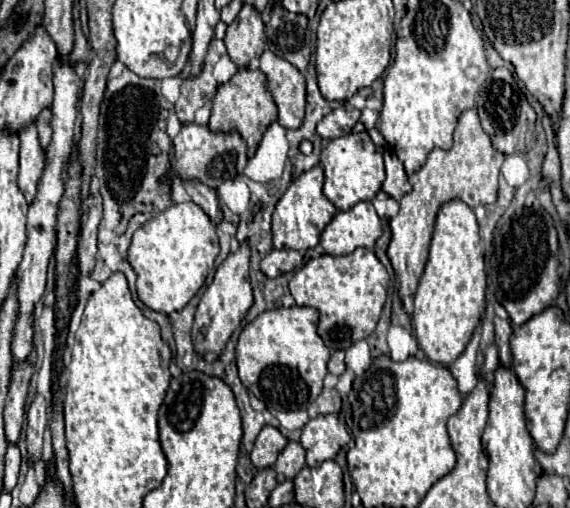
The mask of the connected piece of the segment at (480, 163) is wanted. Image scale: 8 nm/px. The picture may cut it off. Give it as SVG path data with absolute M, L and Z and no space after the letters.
M469 108L457 118L457 126L453 132L453 146L449 150L433 148L427 162L409 176L413 188L401 198L399 202L401 210L389 222L391 244L387 250L395 274L399 278L399 296L403 302L417 290L419 278L423 274L429 256L429 242L439 208L455 198L463 200L471 208L479 204L493 204L497 200L497 178L503 158L505 156L493 148L489 136L481 128L477 108Z

